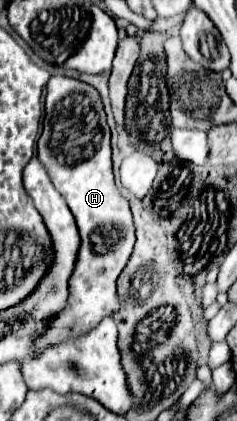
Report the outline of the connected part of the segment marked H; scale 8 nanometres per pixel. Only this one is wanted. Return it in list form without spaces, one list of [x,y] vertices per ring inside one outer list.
[[[60,74],[50,78],[46,88],[46,114],[38,140],[38,158],[48,168],[54,188],[66,198],[76,218],[82,244],[74,272],[68,280],[68,302],[36,338],[32,348],[34,354],[90,332],[102,318],[114,316],[120,310],[116,280],[128,264],[136,242],[130,204],[114,184],[110,128],[96,88]]]

